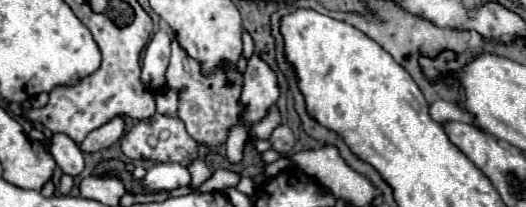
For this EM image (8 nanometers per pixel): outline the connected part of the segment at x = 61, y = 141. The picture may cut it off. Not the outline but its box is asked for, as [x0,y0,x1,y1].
[51,135,83,177]

